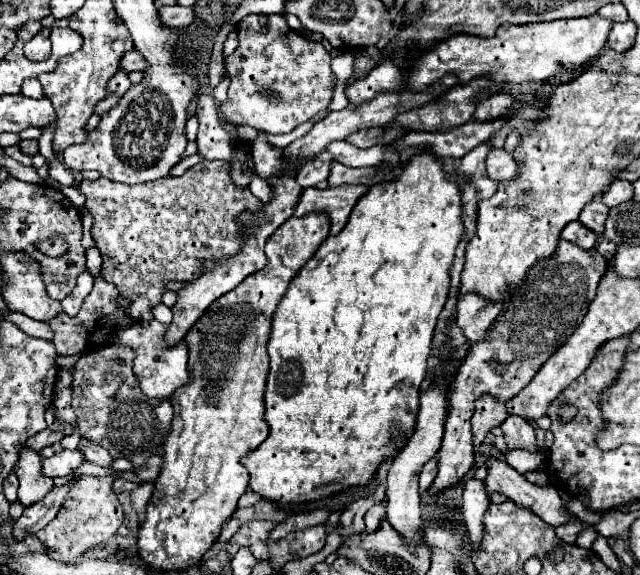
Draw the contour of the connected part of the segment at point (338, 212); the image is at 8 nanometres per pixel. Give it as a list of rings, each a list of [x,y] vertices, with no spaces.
[[[337,186],[337,188],[327,188],[327,190],[317,190],[317,188],[305,188],[295,204],[293,216],[307,216],[311,212],[325,212],[329,216],[329,224],[331,224],[331,234],[337,236],[355,202],[367,192],[369,188],[361,188],[361,186]]]

